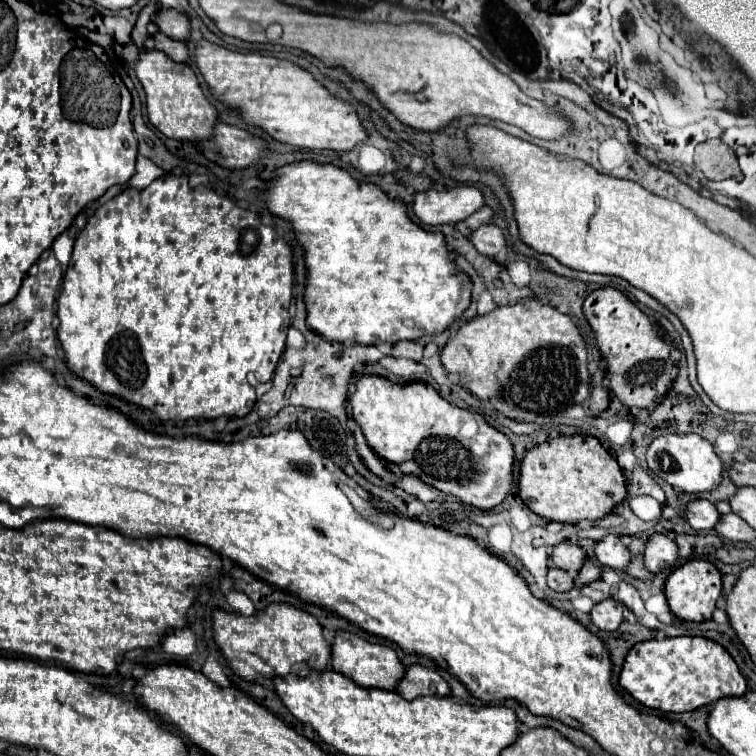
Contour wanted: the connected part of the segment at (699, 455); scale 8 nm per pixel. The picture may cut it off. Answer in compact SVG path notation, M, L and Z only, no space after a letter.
M661 434L647 450L649 468L681 492L709 492L723 482L725 462L715 454L709 440L699 434Z

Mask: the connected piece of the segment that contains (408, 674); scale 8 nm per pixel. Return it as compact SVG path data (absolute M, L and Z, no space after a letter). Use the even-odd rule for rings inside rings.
M411 664L397 682L397 692L407 700L417 696L449 696L449 686L435 670L429 670L421 664Z

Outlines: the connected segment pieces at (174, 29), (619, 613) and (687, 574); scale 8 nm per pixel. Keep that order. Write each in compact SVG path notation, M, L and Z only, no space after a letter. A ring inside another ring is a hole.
M161 8L155 16L155 24L173 40L187 40L191 36L191 20L183 12Z
M607 598L607 600L603 600L603 602L599 602L599 604L593 606L591 620L593 620L593 624L599 630L613 632L623 622L623 604L617 602L617 600L613 600L613 598Z
M691 560L691 562L685 562L683 566L679 566L665 582L665 596L667 596L671 612L677 618L689 620L689 622L711 620L715 606L717 606L717 600L723 592L721 578L723 578L721 572L709 560Z

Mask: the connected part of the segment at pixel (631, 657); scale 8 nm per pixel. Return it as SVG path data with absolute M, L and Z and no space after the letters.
M677 636L635 644L625 656L619 684L641 704L661 712L691 712L725 696L741 696L747 682L731 654L709 638Z

